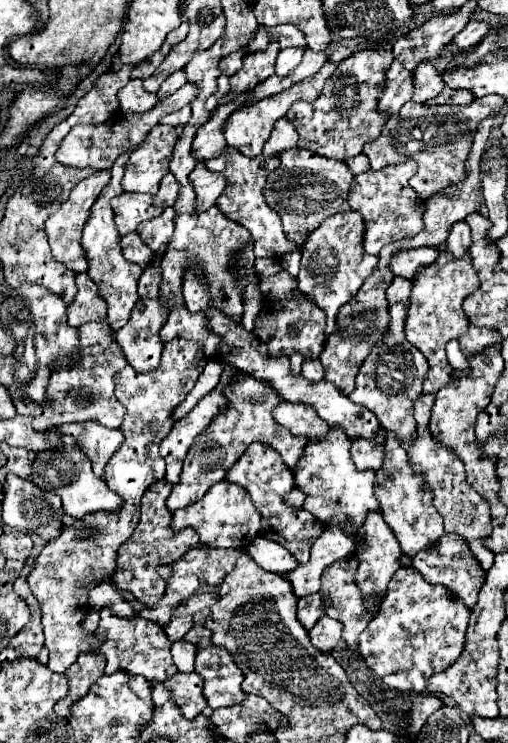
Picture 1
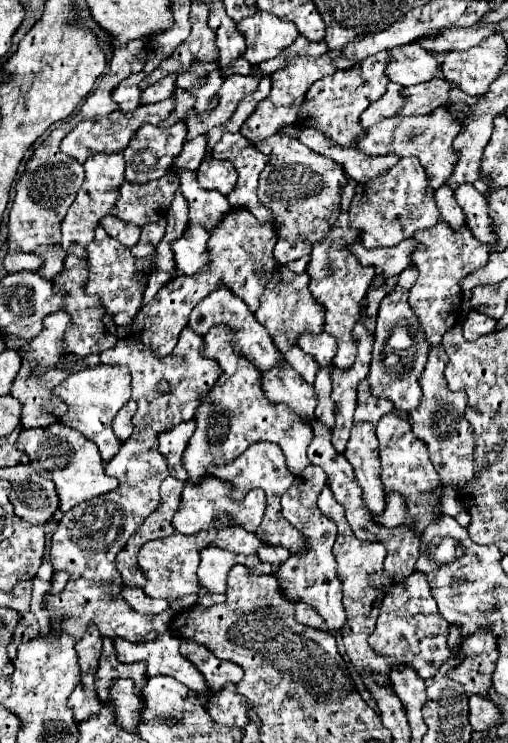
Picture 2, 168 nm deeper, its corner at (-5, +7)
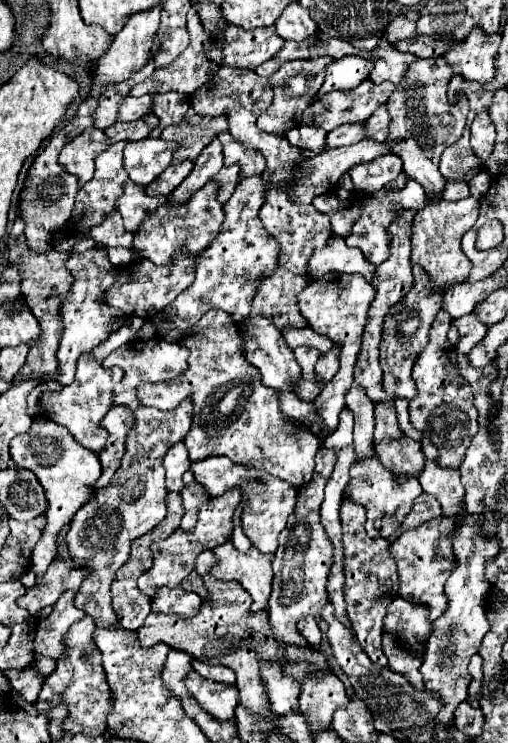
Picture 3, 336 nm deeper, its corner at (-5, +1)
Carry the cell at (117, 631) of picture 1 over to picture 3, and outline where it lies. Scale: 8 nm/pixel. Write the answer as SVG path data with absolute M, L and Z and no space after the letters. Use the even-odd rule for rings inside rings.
M194 669L184 677L184 683L190 697L216 721L224 723L234 719L234 709L238 707L238 689L234 685L206 681Z

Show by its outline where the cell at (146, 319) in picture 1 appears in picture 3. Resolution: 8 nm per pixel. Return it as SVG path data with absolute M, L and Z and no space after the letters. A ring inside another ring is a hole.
M250 177L246 181L240 181L232 197L222 205L226 215L222 229L214 243L206 249L206 253L196 259L194 283L186 291L182 291L168 307L150 317L150 323L156 329L156 337L178 343L182 333L194 327L202 319L202 313L210 309L222 309L230 315L248 317L252 299L262 279L270 277L270 273L278 269L278 241L274 241L274 237L264 231L258 217L258 209L264 201L264 191L266 183L262 181L262 177Z

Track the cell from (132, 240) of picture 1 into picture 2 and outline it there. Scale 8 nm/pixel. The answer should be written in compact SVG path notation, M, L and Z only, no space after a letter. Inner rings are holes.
M106 215L100 221L100 225L106 229L106 233L112 235L112 239L120 241L126 247L134 247L138 243L138 237L140 237L138 227L132 223L122 223L116 215Z

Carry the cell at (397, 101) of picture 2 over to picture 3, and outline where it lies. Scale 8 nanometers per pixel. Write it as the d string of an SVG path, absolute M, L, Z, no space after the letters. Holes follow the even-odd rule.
M366 121L354 125L340 125L328 133L328 149L340 145L354 145L366 137Z

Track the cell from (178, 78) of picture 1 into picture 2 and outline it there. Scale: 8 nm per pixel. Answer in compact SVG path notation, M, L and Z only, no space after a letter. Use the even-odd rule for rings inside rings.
M168 75L168 77L162 77L158 83L150 85L148 89L144 89L140 95L140 103L148 105L148 103L158 103L158 101L168 99L176 87L174 79L176 79L176 75Z

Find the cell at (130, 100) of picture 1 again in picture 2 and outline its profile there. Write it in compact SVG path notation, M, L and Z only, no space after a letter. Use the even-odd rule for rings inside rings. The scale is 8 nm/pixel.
M144 71L126 77L114 87L114 103L118 103L118 111L134 111L140 105L140 87L138 83L146 77Z

